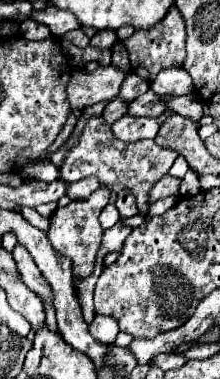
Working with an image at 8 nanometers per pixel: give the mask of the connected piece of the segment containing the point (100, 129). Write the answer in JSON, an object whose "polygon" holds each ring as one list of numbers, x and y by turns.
{"polygon":[[100,115,100,117,90,117,86,121,78,143,72,149,68,149,58,171,60,171,60,179,66,183,80,181,88,175,98,175,100,183,110,185,110,189,114,193,120,193,122,189,136,193,138,209,142,215,142,213,148,213,146,193,150,191,150,185,154,185,154,181,158,181,158,177,164,177,168,173,168,169,172,167,172,163,176,161,178,155,180,155,178,151,156,145,154,139,142,139,142,141,134,141,134,143,124,143,124,141,116,139,112,135,110,125]]}

